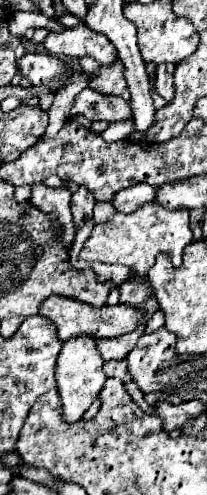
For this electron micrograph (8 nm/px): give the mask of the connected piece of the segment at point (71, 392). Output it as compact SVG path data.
M92 337L64 341L62 351L58 355L58 363L56 363L56 389L58 389L58 395L62 401L62 419L66 423L76 423L84 415L84 411L90 407L94 397L100 393L100 389L106 381L102 365L104 365L104 361L102 361L100 353L96 351Z

